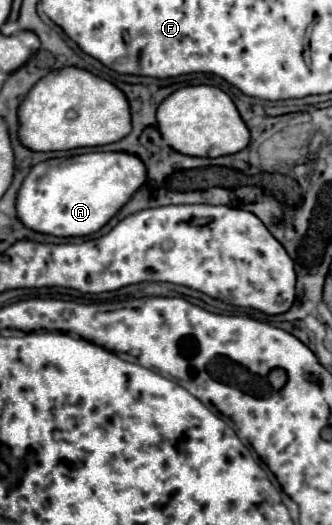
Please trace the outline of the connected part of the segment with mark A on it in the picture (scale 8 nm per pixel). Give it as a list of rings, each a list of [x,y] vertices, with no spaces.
[[[88,152],[72,158],[50,158],[36,164],[18,192],[18,218],[36,232],[60,238],[98,232],[146,182],[140,156],[128,152]]]

